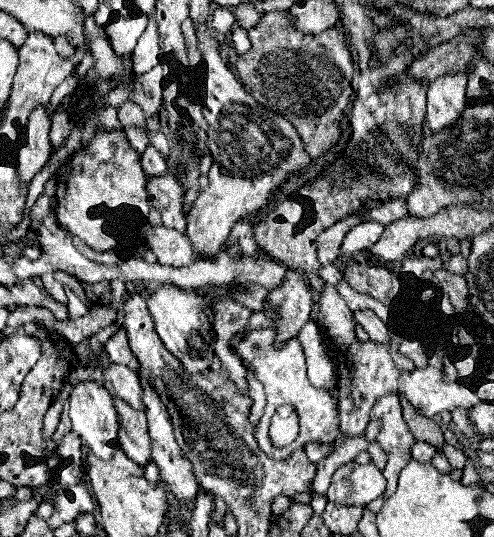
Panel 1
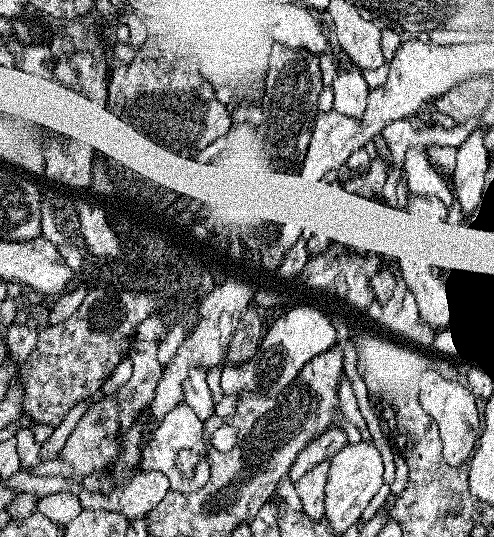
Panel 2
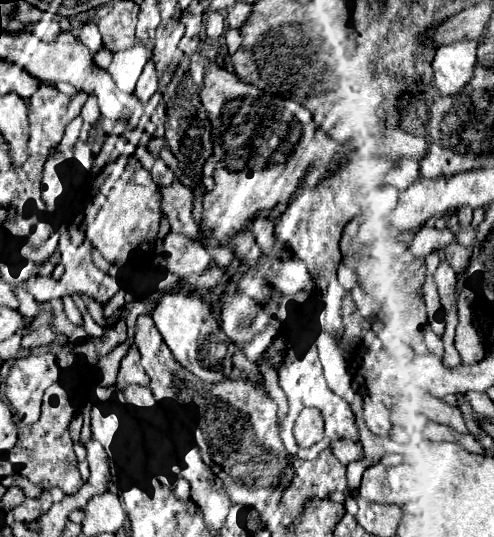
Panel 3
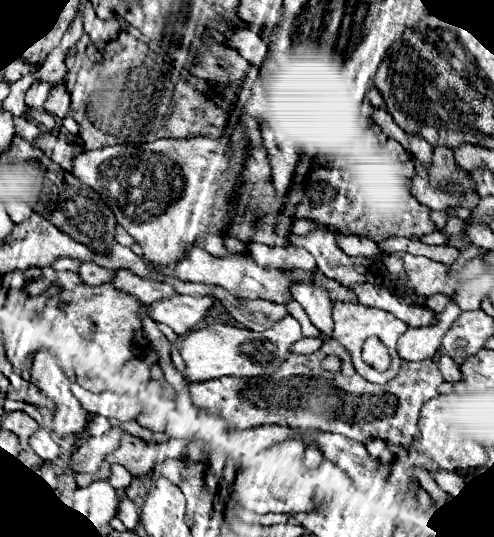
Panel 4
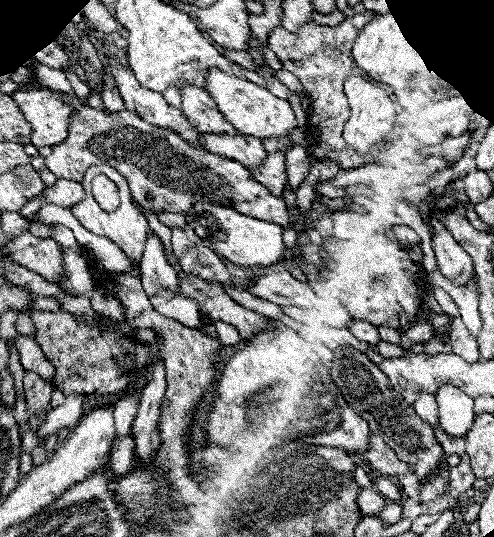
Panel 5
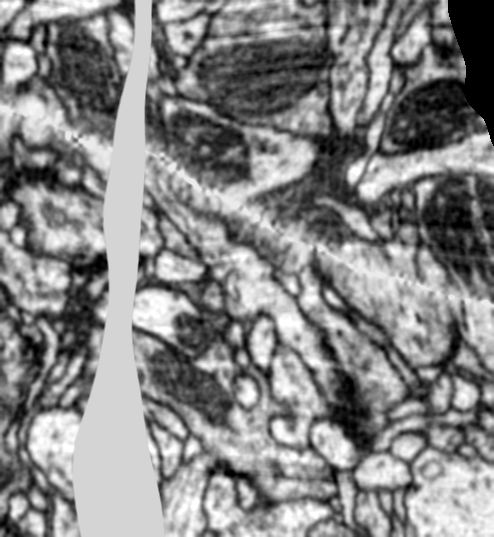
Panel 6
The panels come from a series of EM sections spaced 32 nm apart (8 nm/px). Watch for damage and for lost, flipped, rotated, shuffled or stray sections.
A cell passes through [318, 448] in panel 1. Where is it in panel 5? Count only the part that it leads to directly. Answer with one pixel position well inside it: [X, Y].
[67, 192]

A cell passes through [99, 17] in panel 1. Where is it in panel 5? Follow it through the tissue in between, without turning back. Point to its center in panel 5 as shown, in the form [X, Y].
[480, 402]

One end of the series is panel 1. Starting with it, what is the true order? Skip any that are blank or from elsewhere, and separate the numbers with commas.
1, 3, 5, 4, 2, 6

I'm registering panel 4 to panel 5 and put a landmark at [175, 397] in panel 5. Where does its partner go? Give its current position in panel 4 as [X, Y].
[258, 174]

